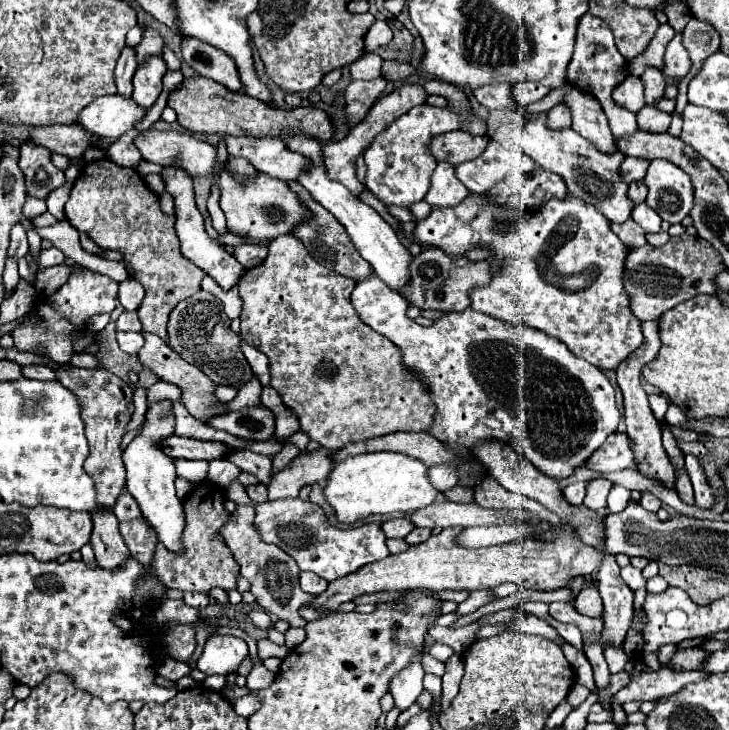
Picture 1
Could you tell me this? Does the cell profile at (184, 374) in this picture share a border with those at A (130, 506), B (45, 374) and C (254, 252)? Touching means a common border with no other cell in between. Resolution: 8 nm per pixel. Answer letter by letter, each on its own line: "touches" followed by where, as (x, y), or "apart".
A: apart
B: apart
C: apart

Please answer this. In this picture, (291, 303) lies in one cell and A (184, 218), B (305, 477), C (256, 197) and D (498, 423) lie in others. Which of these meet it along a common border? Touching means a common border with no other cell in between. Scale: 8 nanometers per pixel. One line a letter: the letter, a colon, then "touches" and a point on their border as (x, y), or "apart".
A: touches (241, 277)
B: touches (328, 448)
C: touches (281, 234)
D: touches (396, 349)

